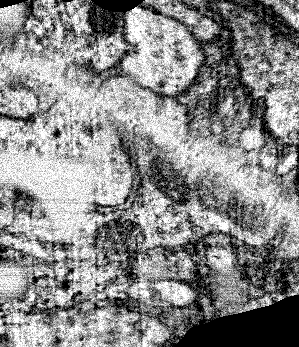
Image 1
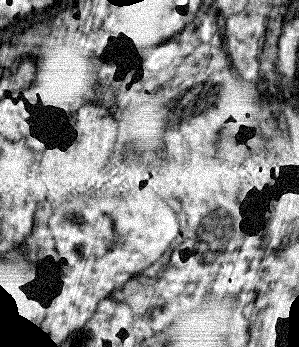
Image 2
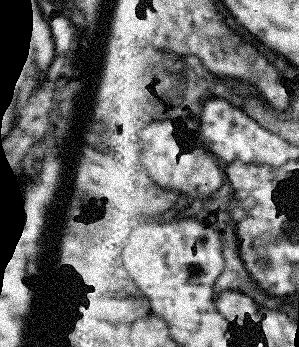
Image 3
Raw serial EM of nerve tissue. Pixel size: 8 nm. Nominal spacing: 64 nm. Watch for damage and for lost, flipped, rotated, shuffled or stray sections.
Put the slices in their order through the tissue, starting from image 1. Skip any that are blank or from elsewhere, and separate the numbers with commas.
1, 2, 3

